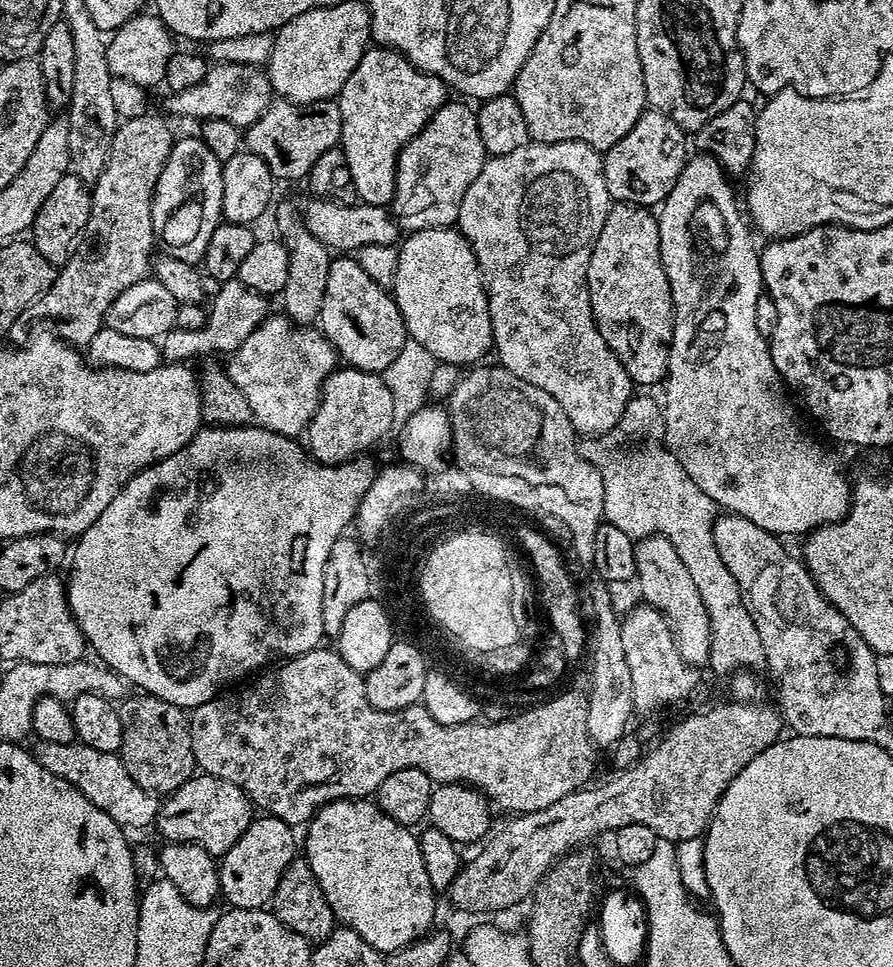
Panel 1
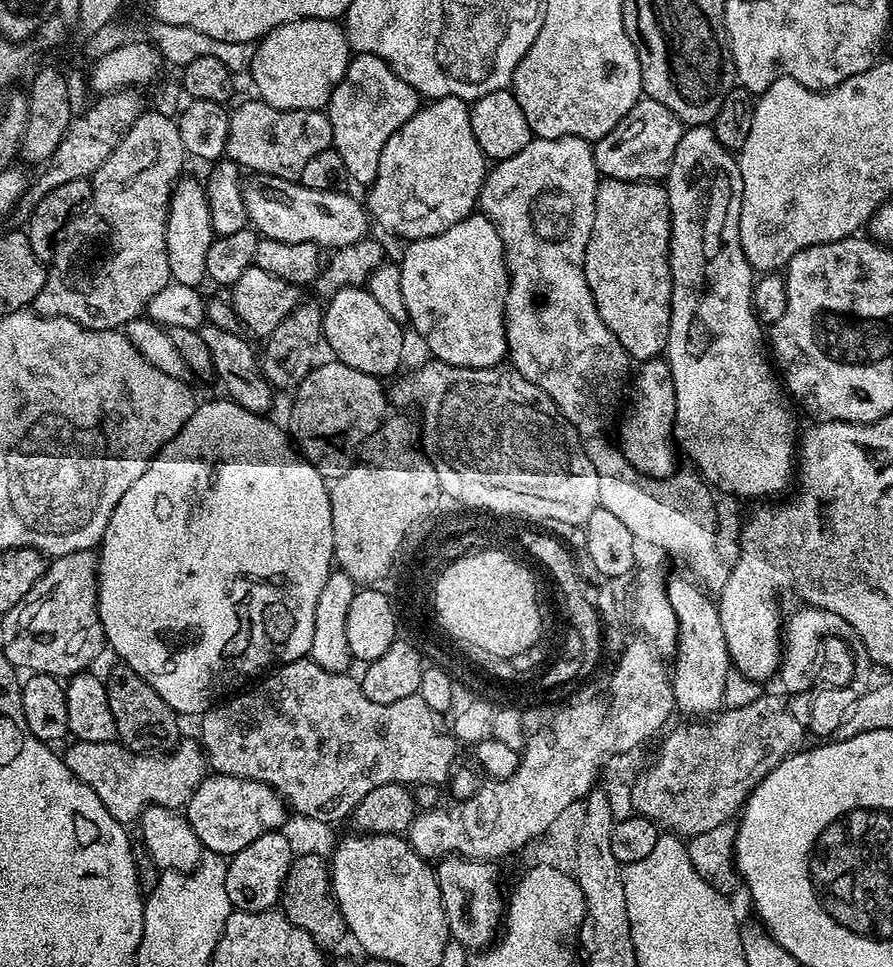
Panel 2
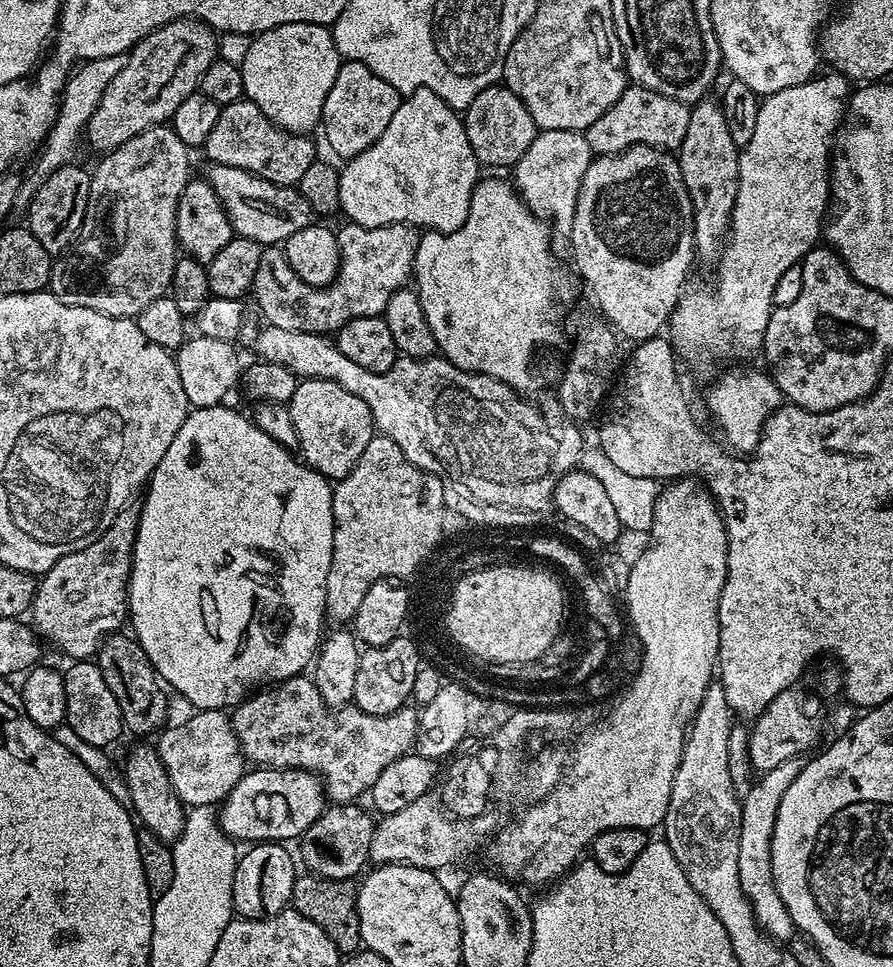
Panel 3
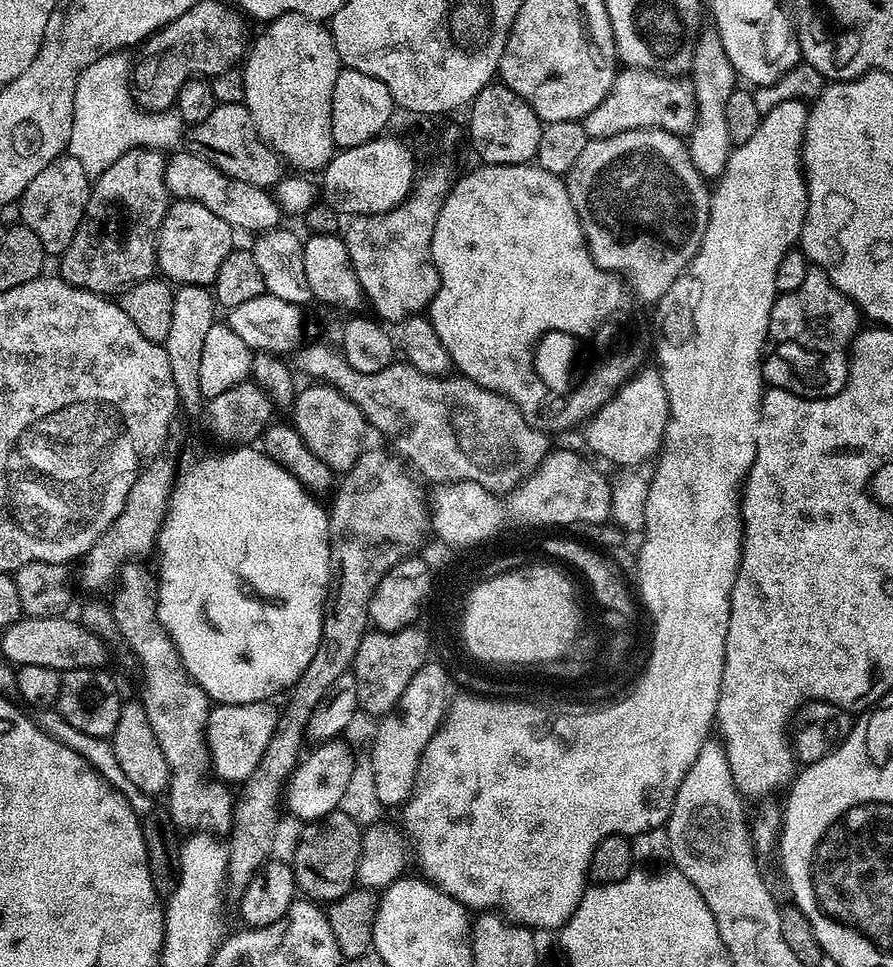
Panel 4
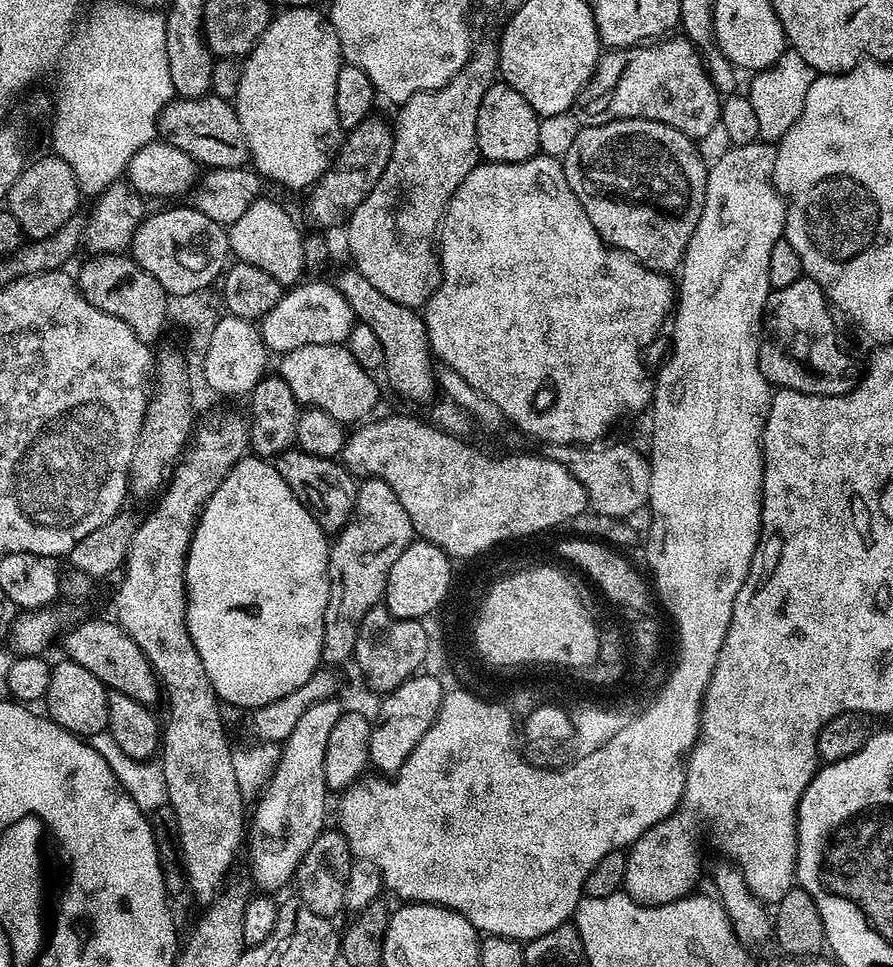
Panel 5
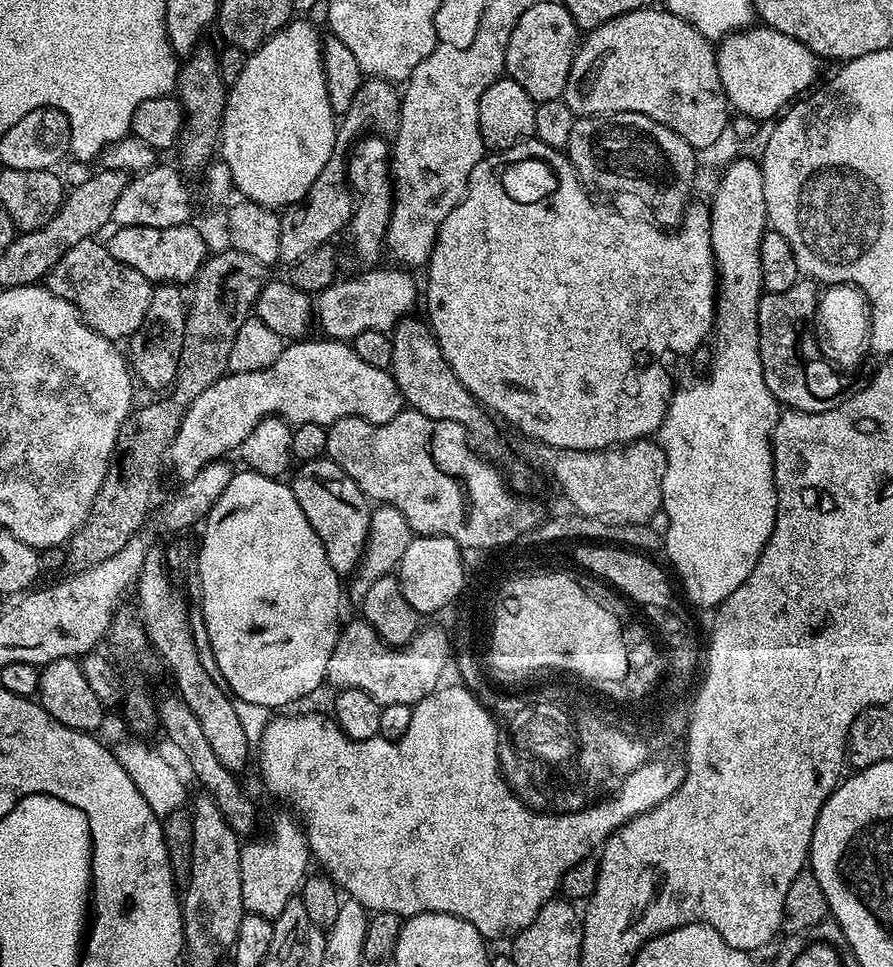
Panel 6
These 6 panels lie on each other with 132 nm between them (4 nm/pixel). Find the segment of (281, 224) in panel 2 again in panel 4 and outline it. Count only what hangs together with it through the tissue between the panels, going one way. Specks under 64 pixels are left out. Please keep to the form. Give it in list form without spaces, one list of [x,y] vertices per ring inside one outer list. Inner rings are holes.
[[[180,151],[172,154],[177,156],[169,155],[164,166],[164,185],[176,200],[198,202],[206,206],[206,210],[218,214],[218,218],[222,218],[222,222],[226,222],[233,230],[240,231],[241,228],[251,234],[259,234],[281,223],[282,211],[269,189],[250,186],[250,182],[238,182],[238,178],[230,178],[193,152]]]

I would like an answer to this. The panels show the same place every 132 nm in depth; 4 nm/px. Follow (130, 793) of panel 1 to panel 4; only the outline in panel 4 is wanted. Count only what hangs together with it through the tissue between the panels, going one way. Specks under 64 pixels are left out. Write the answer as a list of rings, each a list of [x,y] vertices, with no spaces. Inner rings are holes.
[[[259,700],[249,704],[216,704],[208,714],[208,752],[212,755],[215,775],[225,782],[243,782],[258,766],[270,738],[274,738],[274,726],[278,726],[280,708],[272,700]]]

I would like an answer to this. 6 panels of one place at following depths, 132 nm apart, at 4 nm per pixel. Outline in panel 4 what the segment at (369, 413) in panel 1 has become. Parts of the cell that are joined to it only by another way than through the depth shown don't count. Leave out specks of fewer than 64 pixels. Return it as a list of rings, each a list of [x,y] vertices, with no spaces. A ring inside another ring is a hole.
[[[323,382],[309,383],[309,388],[301,387],[296,394],[296,401],[290,409],[290,423],[298,430],[302,442],[330,466],[333,474],[349,472],[359,458],[364,444],[364,428],[366,421],[362,410],[350,402],[338,389]]]

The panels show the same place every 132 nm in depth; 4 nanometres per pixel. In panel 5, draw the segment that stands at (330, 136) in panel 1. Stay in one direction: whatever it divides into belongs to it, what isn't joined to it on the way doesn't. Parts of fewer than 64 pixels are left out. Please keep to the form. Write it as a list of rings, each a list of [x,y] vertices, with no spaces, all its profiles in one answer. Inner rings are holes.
[[[211,94],[189,100],[171,100],[160,112],[158,132],[163,143],[173,144],[178,150],[190,154],[197,165],[208,170],[243,168],[250,160],[248,143],[242,134],[242,124],[238,122],[235,107],[229,101]]]

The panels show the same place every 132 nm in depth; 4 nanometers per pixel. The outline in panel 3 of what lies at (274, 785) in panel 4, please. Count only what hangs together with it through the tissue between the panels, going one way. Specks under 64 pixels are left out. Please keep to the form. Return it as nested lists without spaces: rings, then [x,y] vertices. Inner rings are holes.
[[[376,434],[354,470],[333,487],[332,513],[334,546],[324,611],[329,621],[352,622],[374,582],[396,578],[399,572],[410,575],[408,568],[432,548],[440,532],[440,484],[409,467],[393,440]]]

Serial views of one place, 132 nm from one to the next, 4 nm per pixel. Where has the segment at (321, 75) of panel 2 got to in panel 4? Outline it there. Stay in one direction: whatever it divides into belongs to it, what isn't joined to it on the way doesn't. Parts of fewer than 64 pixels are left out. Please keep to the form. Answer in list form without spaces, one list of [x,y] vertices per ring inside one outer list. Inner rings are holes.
[[[288,12],[284,16],[279,16],[277,20],[267,21],[263,25],[264,28],[260,32],[260,37],[251,41],[250,47],[246,53],[246,59],[242,64],[242,71],[244,74],[244,81],[246,82],[246,94],[244,95],[244,104],[250,110],[252,121],[256,127],[256,132],[261,140],[280,157],[281,161],[293,164],[293,169],[303,170],[305,173],[312,174],[317,170],[323,170],[328,161],[334,155],[334,145],[332,142],[332,95],[334,94],[334,78],[338,78],[340,69],[342,67],[340,59],[338,58],[338,50],[332,41],[332,33],[321,21],[311,20],[297,12]]]

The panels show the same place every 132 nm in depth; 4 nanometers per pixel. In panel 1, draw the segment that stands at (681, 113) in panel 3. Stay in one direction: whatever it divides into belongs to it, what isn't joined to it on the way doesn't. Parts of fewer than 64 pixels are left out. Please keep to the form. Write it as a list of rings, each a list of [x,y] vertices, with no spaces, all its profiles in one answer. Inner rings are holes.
[[[645,110],[632,129],[603,153],[609,197],[621,204],[663,205],[689,158],[688,144],[690,148],[690,140],[684,129],[679,128],[665,112]]]

